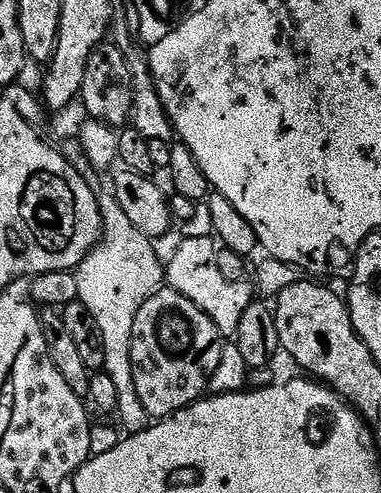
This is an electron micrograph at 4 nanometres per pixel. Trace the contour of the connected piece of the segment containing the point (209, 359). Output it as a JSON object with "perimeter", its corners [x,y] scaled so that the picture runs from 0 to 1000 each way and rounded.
{"perimeter":[[[444,582],[415,584],[367,623],[346,663],[357,811],[378,817],[386,848],[446,846],[522,811],[551,787],[585,702],[567,655],[504,606]]]}

